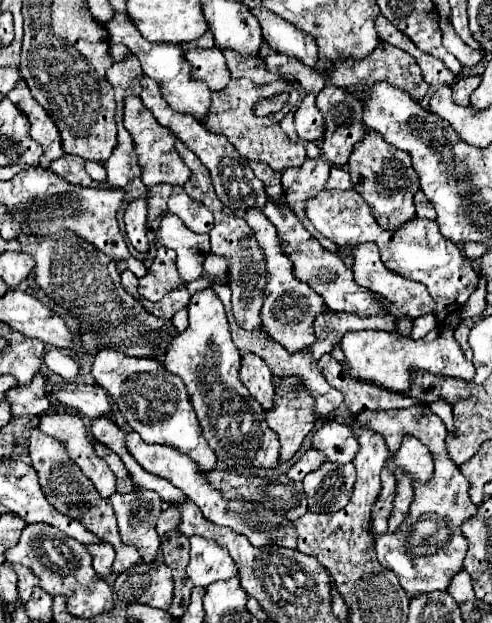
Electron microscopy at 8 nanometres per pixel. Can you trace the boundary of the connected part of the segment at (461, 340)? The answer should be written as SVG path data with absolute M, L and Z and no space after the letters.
M470 320L470 322L462 324L462 326L458 326L458 328L456 328L456 332L454 332L454 338L456 338L456 342L460 344L460 348L464 350L464 356L466 356L466 358L470 358L470 346L468 346L466 338L468 338L468 332L470 332L472 324L474 324L474 320Z

